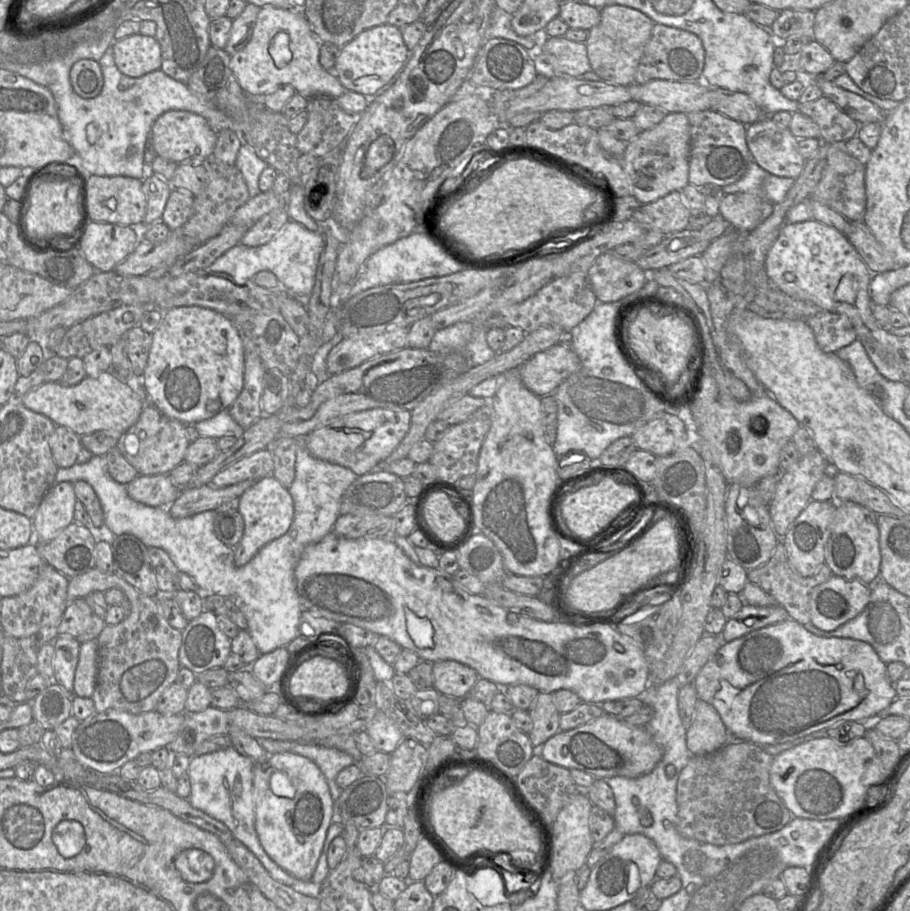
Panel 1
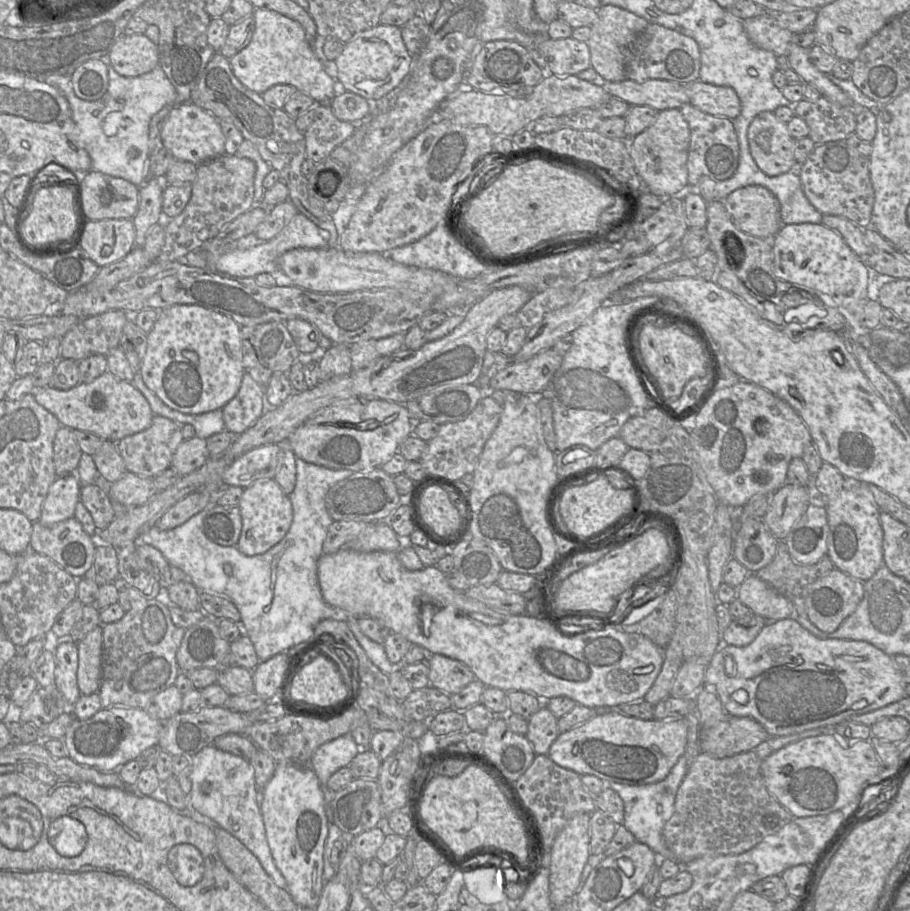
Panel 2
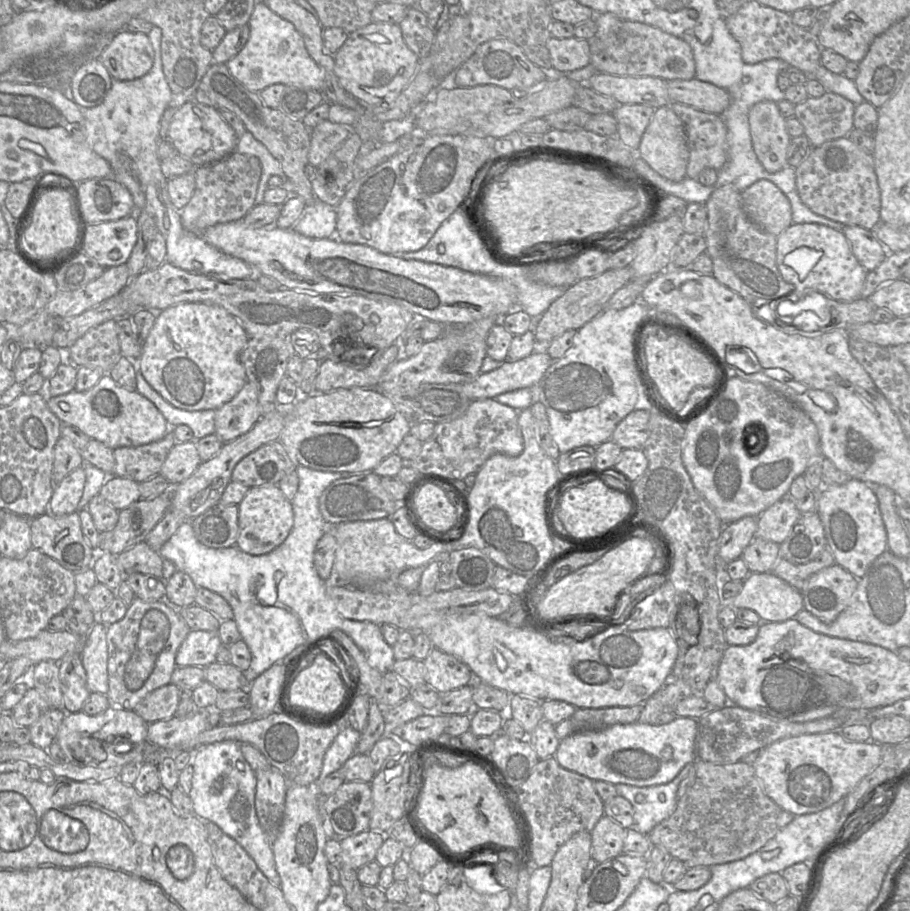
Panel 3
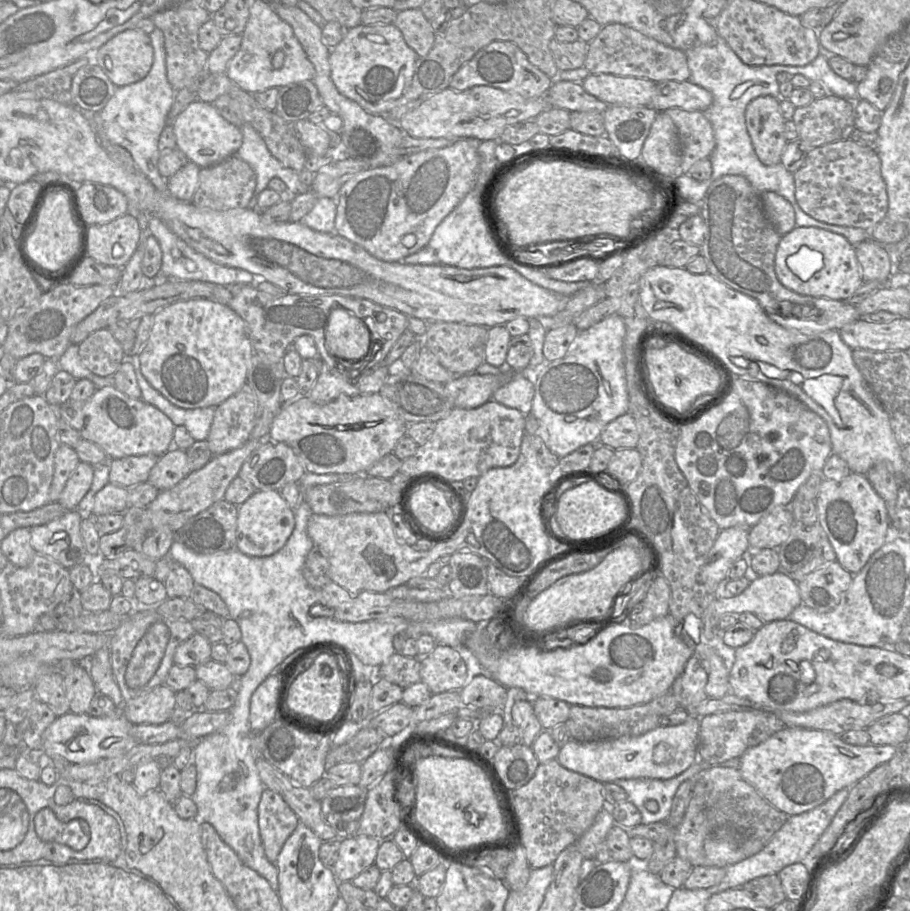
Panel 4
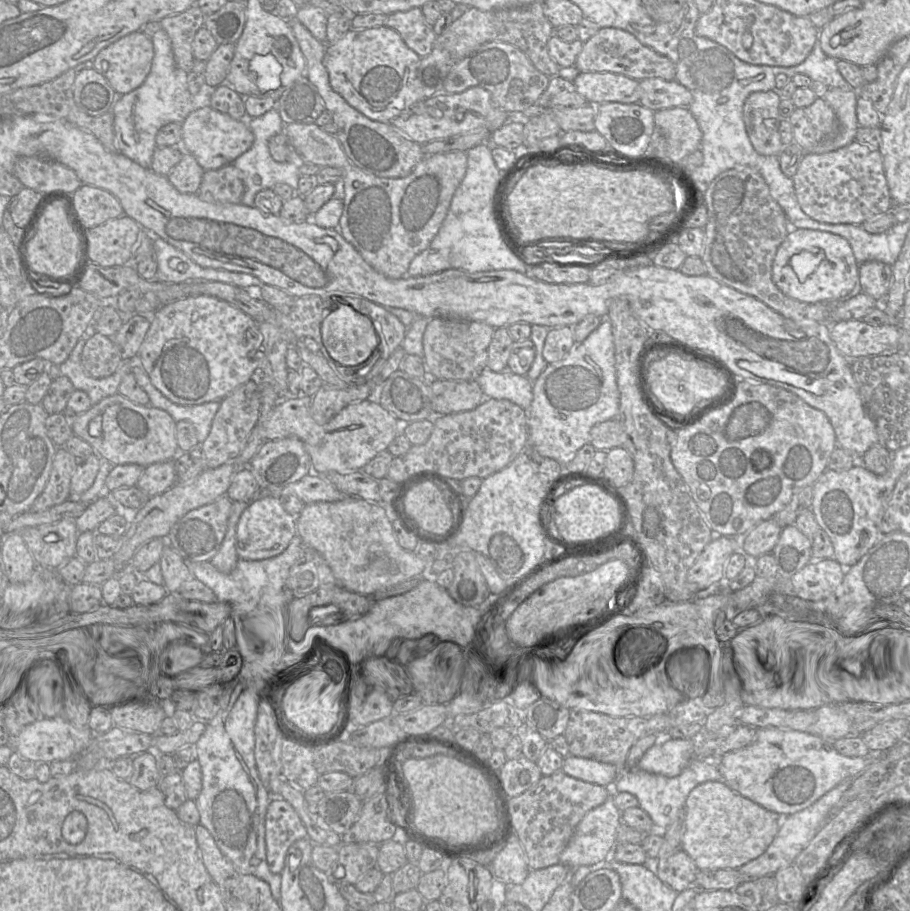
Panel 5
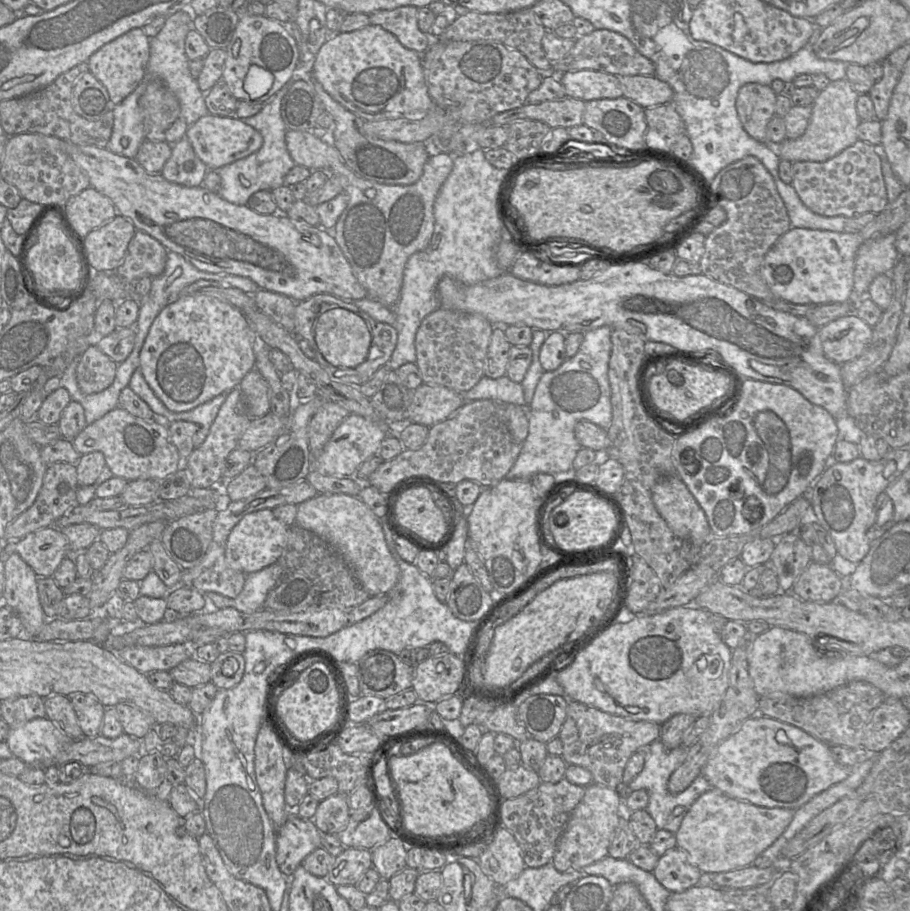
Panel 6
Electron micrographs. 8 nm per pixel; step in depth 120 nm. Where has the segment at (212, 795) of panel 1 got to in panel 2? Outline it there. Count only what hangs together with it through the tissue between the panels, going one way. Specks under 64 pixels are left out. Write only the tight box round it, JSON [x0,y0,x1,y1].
[188,745,287,888]

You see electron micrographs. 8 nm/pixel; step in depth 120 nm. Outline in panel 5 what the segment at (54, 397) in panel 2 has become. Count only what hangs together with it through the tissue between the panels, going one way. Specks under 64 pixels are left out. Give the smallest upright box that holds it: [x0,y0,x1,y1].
[68,392,178,467]

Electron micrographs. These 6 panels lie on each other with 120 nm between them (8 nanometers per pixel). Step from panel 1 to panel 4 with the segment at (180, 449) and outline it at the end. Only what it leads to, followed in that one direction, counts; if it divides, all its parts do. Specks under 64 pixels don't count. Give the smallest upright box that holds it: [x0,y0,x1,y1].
[109,455,159,488]

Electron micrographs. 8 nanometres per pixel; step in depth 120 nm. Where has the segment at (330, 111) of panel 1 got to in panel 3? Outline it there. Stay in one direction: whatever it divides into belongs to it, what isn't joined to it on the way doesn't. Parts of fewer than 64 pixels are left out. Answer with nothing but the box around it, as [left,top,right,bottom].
[308,119,350,167]

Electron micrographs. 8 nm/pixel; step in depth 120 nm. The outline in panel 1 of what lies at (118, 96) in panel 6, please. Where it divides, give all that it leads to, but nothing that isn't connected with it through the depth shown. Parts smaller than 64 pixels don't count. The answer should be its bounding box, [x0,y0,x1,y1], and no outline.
[112,34,161,77]

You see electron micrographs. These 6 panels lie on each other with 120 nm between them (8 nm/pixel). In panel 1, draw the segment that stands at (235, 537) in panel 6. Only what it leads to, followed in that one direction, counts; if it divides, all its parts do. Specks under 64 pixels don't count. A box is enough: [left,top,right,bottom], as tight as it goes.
[234,475,294,567]

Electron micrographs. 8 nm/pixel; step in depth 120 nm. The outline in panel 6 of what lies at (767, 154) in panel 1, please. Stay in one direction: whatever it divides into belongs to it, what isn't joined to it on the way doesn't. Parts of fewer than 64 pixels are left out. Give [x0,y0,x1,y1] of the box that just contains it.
[736,84,777,143]

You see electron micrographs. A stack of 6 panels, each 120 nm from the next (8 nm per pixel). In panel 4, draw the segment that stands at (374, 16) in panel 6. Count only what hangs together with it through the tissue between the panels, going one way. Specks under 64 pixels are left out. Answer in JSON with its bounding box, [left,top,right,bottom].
[393,8,435,58]

